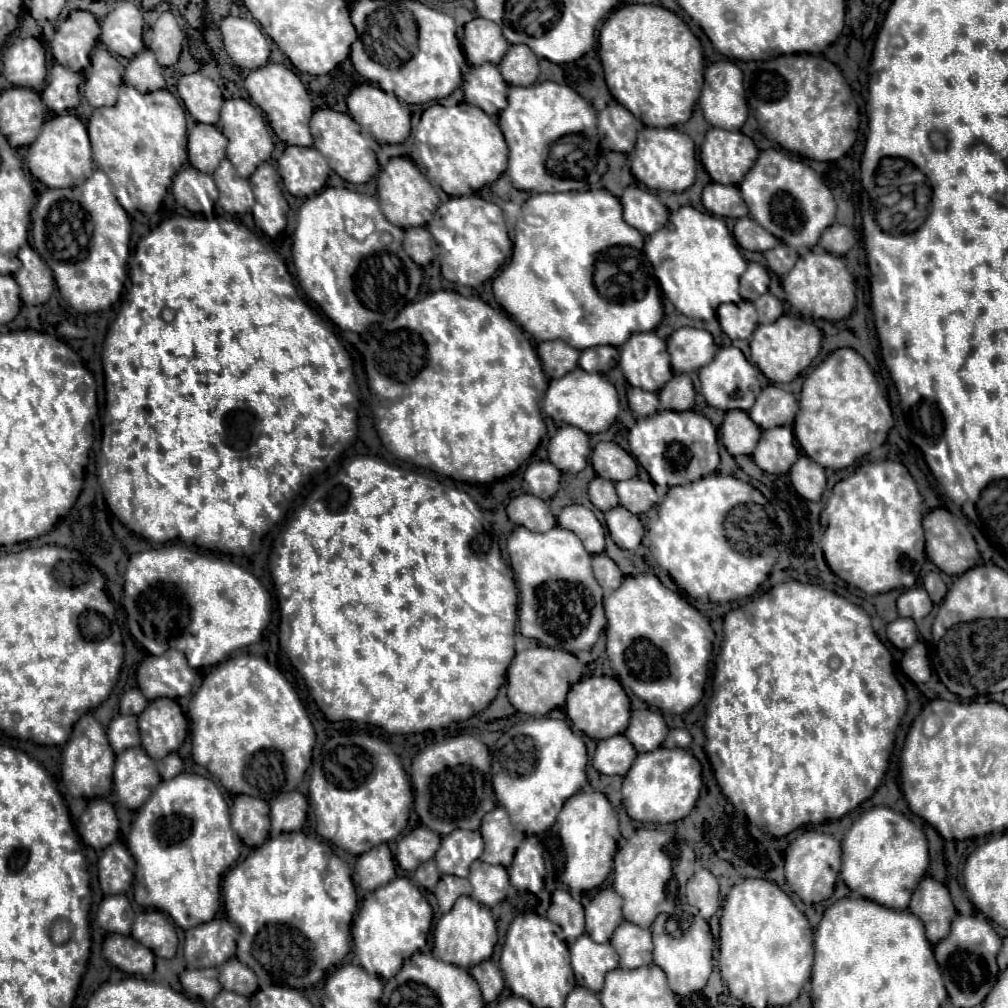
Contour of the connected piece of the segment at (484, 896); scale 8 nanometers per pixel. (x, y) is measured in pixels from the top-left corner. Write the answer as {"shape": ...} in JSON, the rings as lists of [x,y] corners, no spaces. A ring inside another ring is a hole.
{"shape":[[[474,861],[470,867],[470,883],[472,883],[472,899],[486,907],[494,907],[506,897],[506,891],[510,887],[508,881],[508,867],[490,865],[484,861]]]}

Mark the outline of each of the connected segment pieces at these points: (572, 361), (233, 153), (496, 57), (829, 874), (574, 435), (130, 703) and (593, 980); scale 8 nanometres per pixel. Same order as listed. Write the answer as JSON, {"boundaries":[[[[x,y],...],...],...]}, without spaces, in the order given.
{"boundaries":[[[[544,341],[538,345],[538,357],[542,361],[542,369],[546,373],[546,377],[556,379],[556,377],[564,377],[566,373],[570,373],[572,369],[578,367],[578,357],[580,351],[570,347],[564,341]]],[[[228,99],[228,101],[224,101],[218,125],[220,125],[222,133],[228,139],[226,155],[232,161],[232,165],[236,167],[240,177],[248,179],[256,171],[256,167],[260,163],[270,159],[274,143],[272,143],[272,137],[270,137],[270,129],[268,129],[266,117],[262,115],[262,111],[256,105],[248,103],[246,99]]],[[[474,17],[464,25],[464,53],[470,65],[500,63],[510,43],[504,39],[502,29],[494,21]]],[[[806,831],[794,839],[785,850],[786,883],[792,893],[796,893],[804,903],[820,903],[834,893],[834,885],[840,873],[840,841],[832,835]]],[[[562,425],[550,439],[548,457],[564,473],[580,473],[588,463],[588,435],[572,425]]],[[[128,689],[120,699],[120,713],[122,715],[140,715],[148,705],[146,697],[142,697],[140,689]]],[[[586,933],[574,941],[574,945],[570,947],[570,955],[572,955],[572,969],[574,969],[574,975],[576,975],[576,983],[594,991],[594,993],[600,993],[600,989],[604,985],[604,975],[608,971],[622,969],[618,966],[618,953],[614,951],[614,947],[610,943],[596,943]]]]}

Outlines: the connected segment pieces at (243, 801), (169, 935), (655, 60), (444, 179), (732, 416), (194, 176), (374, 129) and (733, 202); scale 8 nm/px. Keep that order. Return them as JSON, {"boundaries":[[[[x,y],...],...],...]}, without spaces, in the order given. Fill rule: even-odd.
{"boundaries":[[[[238,795],[232,805],[232,829],[248,847],[260,847],[270,831],[268,803],[258,797]]],[[[142,911],[132,929],[132,937],[152,949],[156,957],[174,957],[178,947],[178,937],[174,925],[160,911]]],[[[624,5],[606,19],[600,31],[598,53],[610,93],[634,117],[650,127],[672,127],[690,119],[704,84],[705,61],[700,41],[678,15],[660,5]]],[[[458,103],[454,107],[428,107],[413,139],[418,142],[417,151],[410,155],[413,162],[431,183],[440,185],[452,197],[472,195],[506,171],[508,145],[502,131],[490,115],[474,105]]],[[[728,411],[720,427],[720,439],[730,455],[752,455],[760,437],[760,427],[748,417],[746,411]]],[[[186,167],[174,177],[172,195],[188,211],[196,215],[206,213],[206,217],[212,217],[212,209],[218,199],[218,189],[210,175],[200,173],[194,167]]],[[[360,85],[348,95],[348,113],[366,129],[378,143],[402,143],[408,139],[411,129],[411,114],[406,103],[400,103],[394,93],[386,93],[376,85]]],[[[708,183],[702,191],[702,205],[716,217],[746,217],[748,209],[736,185]]]]}

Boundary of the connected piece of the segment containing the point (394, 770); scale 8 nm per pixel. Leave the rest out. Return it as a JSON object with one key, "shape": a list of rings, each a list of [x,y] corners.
{"shape":[[[313,700],[307,701],[311,722],[315,729],[317,741],[313,749],[312,769],[310,769],[310,786],[308,791],[309,809],[316,817],[316,831],[320,837],[330,841],[332,845],[360,855],[366,853],[366,849],[372,849],[374,845],[386,843],[402,833],[402,829],[408,823],[410,807],[412,807],[412,787],[408,783],[408,775],[398,761],[398,755],[380,739],[374,739],[370,735],[338,735],[322,711]]]}

